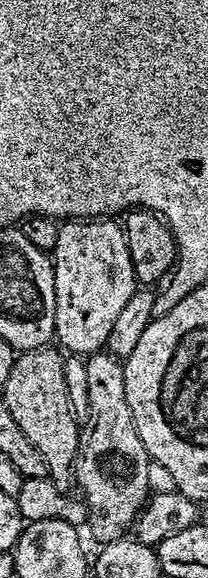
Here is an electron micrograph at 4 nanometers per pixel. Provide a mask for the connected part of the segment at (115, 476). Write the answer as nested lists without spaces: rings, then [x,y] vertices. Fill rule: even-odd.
[[[97,351],[86,360],[86,379],[90,391],[90,416],[80,438],[75,484],[78,489],[80,485],[84,492],[84,501],[88,504],[88,521],[93,531],[105,543],[123,538],[135,526],[137,517],[148,504],[148,484],[152,481],[153,466],[138,435],[134,415],[126,399],[123,364],[111,353]]]

